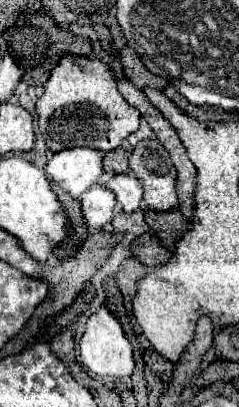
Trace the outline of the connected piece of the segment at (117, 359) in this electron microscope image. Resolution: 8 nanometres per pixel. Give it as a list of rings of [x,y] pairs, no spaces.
[[[101,308],[99,312],[95,312],[89,320],[87,320],[87,330],[81,338],[81,362],[83,366],[97,374],[97,376],[113,376],[113,378],[129,378],[131,372],[131,364],[133,364],[133,346],[131,342],[125,338],[125,332],[119,324],[119,320],[107,310]]]

